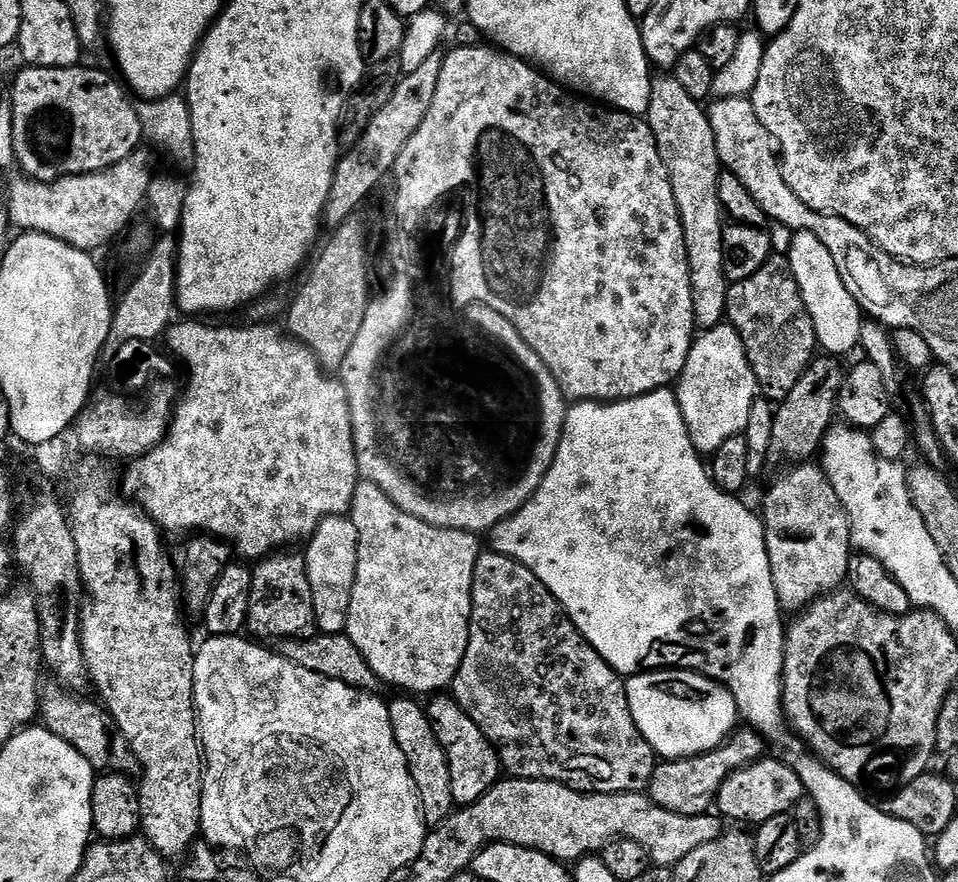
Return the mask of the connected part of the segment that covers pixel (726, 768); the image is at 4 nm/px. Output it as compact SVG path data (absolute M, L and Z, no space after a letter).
M744 726L733 731L724 743L712 752L703 752L697 756L687 756L681 760L661 759L650 778L646 792L652 801L674 814L702 814L717 803L722 782L739 768L754 763L765 755L766 741L759 732Z

